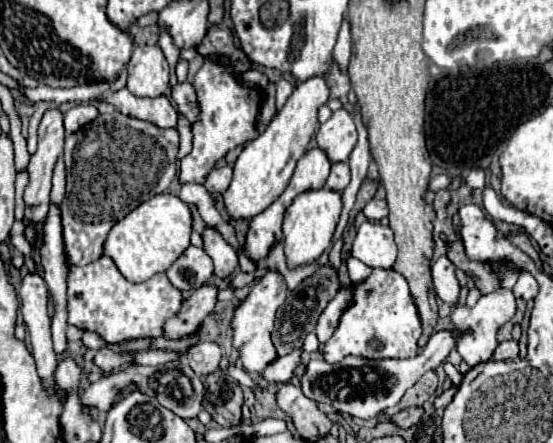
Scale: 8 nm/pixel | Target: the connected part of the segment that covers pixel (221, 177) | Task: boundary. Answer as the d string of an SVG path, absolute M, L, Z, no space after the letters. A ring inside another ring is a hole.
M222 166L222 168L214 168L206 180L206 188L208 192L212 194L222 194L226 192L226 188L230 186L230 180L232 180L232 168L230 166Z

